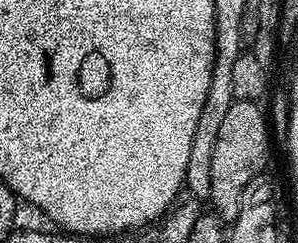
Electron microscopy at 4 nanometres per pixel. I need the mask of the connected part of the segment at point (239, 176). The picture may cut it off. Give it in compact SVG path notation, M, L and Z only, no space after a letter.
M233 101L231 108L227 108L227 116L223 119L223 125L219 127L219 136L215 140L215 153L211 155L211 188L208 201L213 202L212 213L225 224L236 222L245 200L245 190L259 177L264 171L261 169L269 162L271 126L269 122L265 123L265 114L257 105L256 101Z

